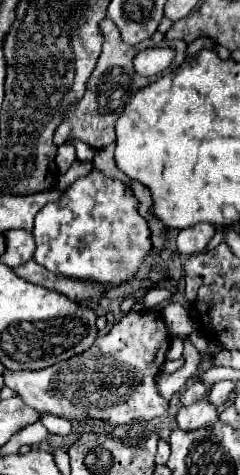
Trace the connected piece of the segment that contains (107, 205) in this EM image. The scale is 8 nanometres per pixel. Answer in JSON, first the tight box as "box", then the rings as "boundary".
{"box":[32,167,150,287],"boundary":[[[96,167],[76,179],[58,201],[46,203],[36,219],[32,229],[36,251],[34,261],[42,267],[46,267],[50,273],[80,281],[90,281],[98,285],[112,285],[112,287],[128,287],[134,283],[136,273],[144,265],[144,259],[150,251],[150,229],[144,217],[138,213],[138,199],[134,197],[132,189],[126,187],[120,179],[110,179]]]}

